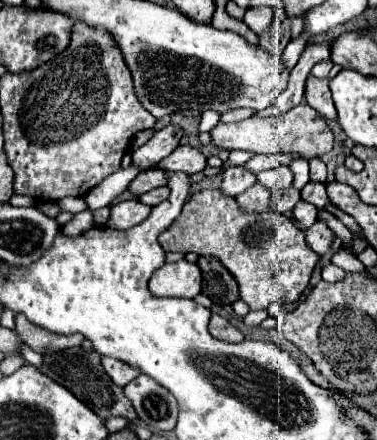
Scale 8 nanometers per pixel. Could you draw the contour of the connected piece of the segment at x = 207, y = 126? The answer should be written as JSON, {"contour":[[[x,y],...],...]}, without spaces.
{"contour":[[[207,110],[203,112],[203,118],[201,118],[201,124],[199,124],[199,132],[209,132],[217,122],[219,122],[219,112],[213,112],[213,110]]]}

